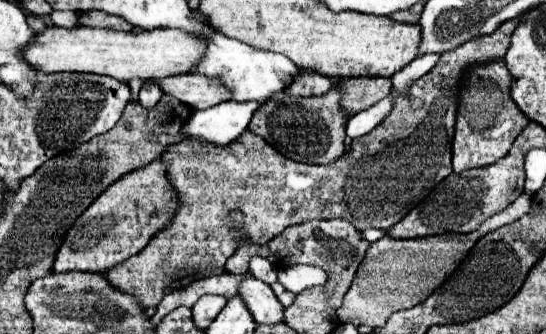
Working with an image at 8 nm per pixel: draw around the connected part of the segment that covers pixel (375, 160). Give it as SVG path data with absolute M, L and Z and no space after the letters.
M520 17L504 21L504 25L500 25L494 33L470 39L466 45L442 53L438 65L430 73L420 77L410 89L410 97L424 99L424 105L420 109L412 109L410 97L394 95L394 109L380 123L380 127L354 139L350 151L334 163L328 165L296 163L280 155L262 137L258 137L248 129L236 141L222 147L200 139L184 139L180 145L172 145L172 149L166 149L166 153L160 159L168 165L168 179L172 181L172 187L180 195L178 213L172 219L172 223L166 229L162 229L156 237L152 237L150 243L140 253L114 265L106 273L108 281L114 287L134 295L140 301L140 305L148 311L156 307L162 301L162 297L174 289L180 289L204 277L222 275L226 259L234 255L234 251L228 251L228 211L242 211L244 221L242 227L236 231L238 239L252 241L256 245L268 243L272 237L280 235L282 229L292 223L304 223L310 219L338 217L350 221L358 231L364 231L368 227L390 229L410 209L414 209L442 179L446 179L452 173L450 157L452 157L452 139L458 111L460 79L464 71L474 65L502 61L518 23Z

